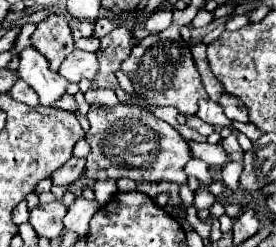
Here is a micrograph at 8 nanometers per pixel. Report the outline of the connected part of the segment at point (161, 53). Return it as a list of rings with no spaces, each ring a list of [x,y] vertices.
[[[180,22],[170,24],[170,28],[166,28],[164,32],[150,34],[144,40],[140,40],[132,48],[130,56],[122,62],[120,68],[132,80],[134,92],[140,98],[144,98],[156,106],[174,106],[184,116],[194,116],[198,110],[198,100],[208,98],[208,94],[202,88],[202,80],[194,66],[190,48],[180,38],[178,28],[180,28]]]

